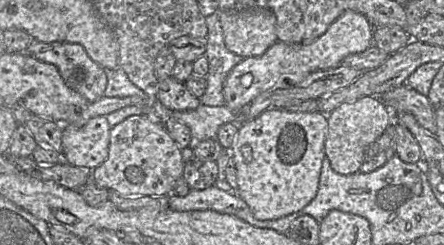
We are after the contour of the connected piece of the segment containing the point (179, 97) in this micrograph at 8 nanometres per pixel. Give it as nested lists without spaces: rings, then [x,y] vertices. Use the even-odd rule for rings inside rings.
[[[173,76],[159,80],[158,100],[172,111],[194,110],[200,105],[200,100],[186,88],[185,83]]]

